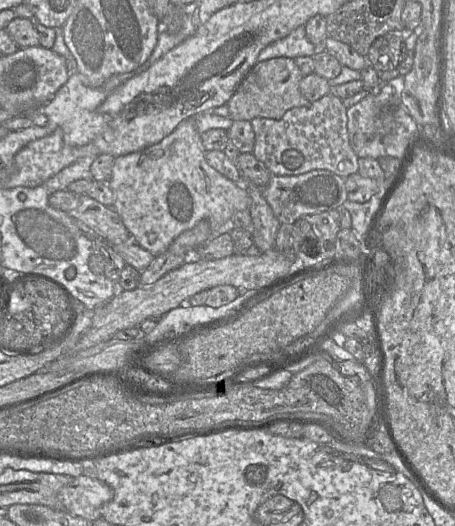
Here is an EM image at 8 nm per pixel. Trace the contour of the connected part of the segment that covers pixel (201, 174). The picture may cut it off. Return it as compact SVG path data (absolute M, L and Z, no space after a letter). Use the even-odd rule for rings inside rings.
M187 119L159 143L114 158L109 181L114 194L112 207L132 239L154 257L164 253L181 233L193 228L201 220L210 223L213 234L219 233L230 225L236 212L249 210L251 198L246 185L237 185L217 172L207 163L204 154L201 134L196 128L195 121Z

